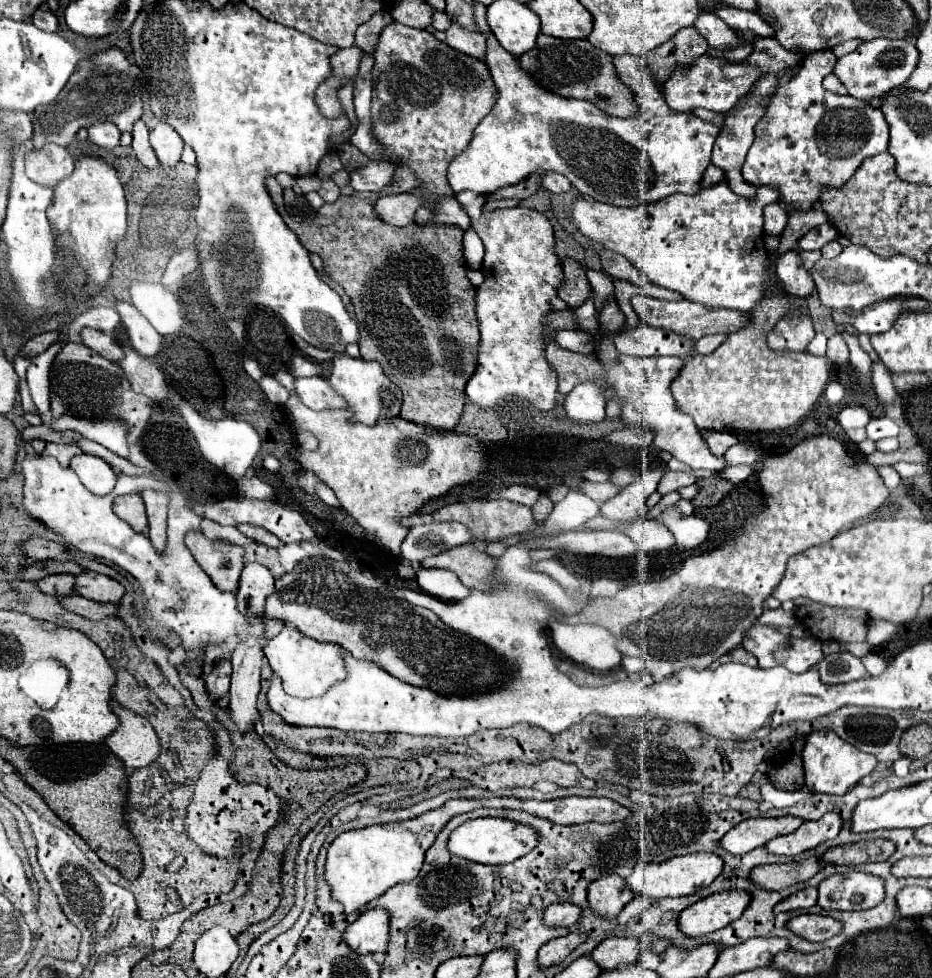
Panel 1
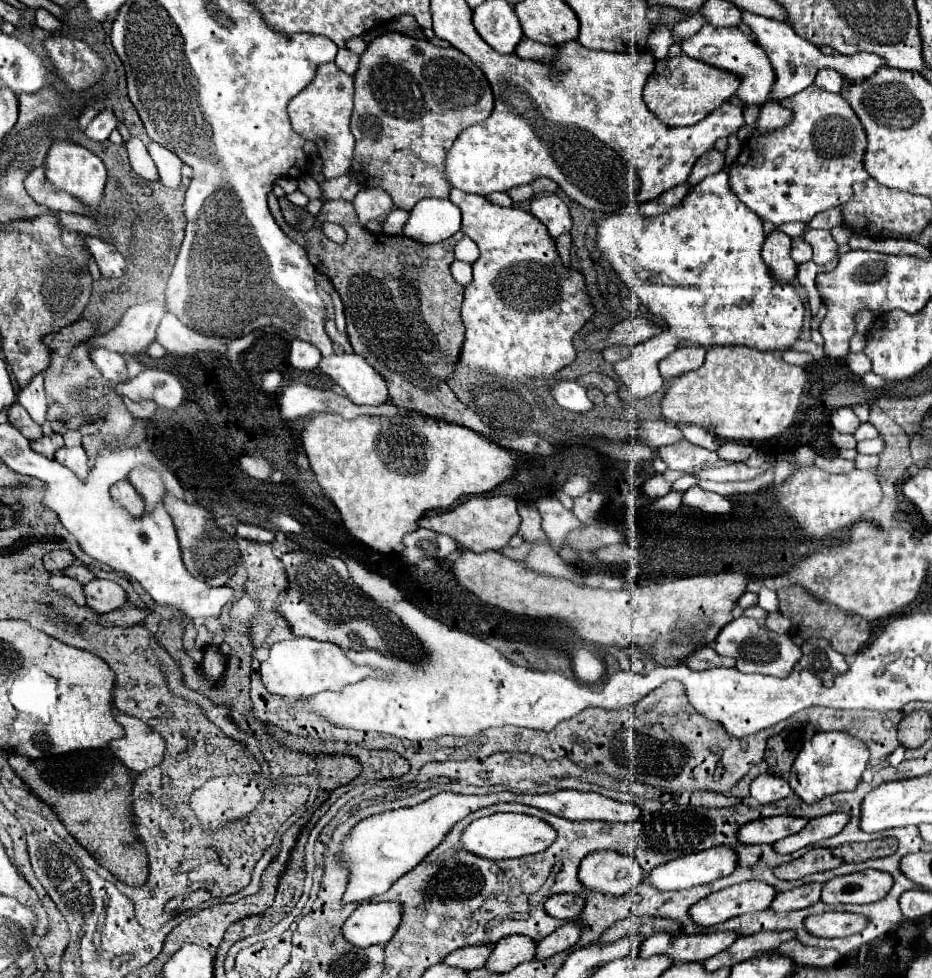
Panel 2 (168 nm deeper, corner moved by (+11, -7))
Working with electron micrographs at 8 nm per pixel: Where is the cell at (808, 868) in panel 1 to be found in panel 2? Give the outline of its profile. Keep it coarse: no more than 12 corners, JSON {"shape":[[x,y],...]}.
{"shape":[[809,849],[779,865],[775,877],[797,881],[843,861],[829,849]]}

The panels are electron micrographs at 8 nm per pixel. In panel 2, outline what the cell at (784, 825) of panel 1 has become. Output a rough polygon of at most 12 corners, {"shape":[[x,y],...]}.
{"shape":[[767,817],[739,829],[741,845],[771,845],[801,831],[807,819]]}

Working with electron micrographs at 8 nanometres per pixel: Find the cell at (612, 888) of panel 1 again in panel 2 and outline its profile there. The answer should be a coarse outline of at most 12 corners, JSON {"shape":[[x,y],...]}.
{"shape":[[597,851],[579,867],[585,889],[613,897],[637,887],[635,857]]}

